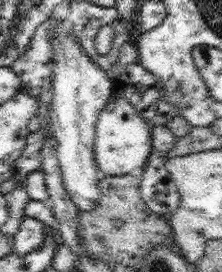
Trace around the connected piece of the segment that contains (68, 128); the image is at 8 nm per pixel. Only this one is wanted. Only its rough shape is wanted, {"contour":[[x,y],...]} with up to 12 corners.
{"contour":[[53,29],[49,115],[66,194],[96,209],[95,125],[113,83]]}

